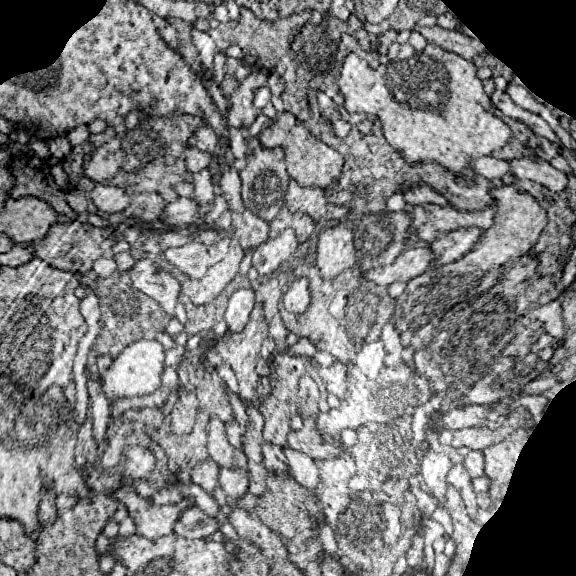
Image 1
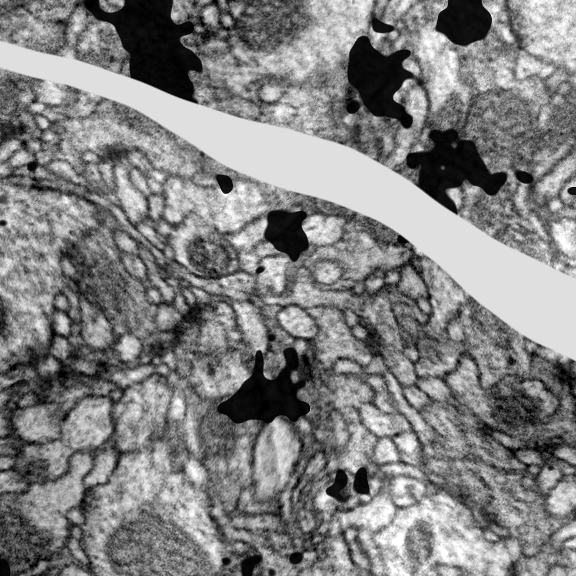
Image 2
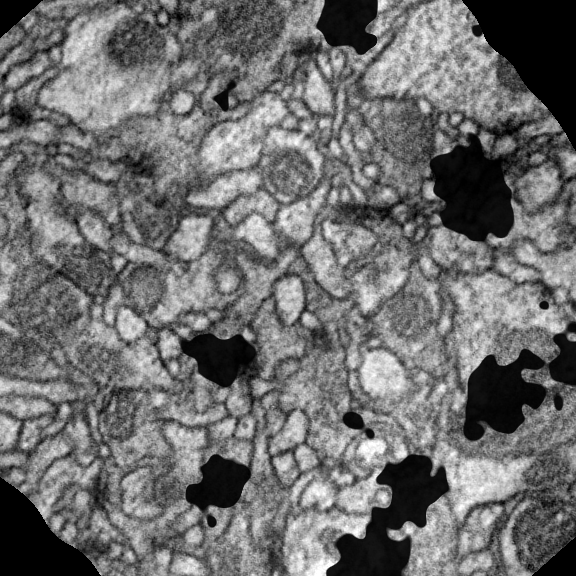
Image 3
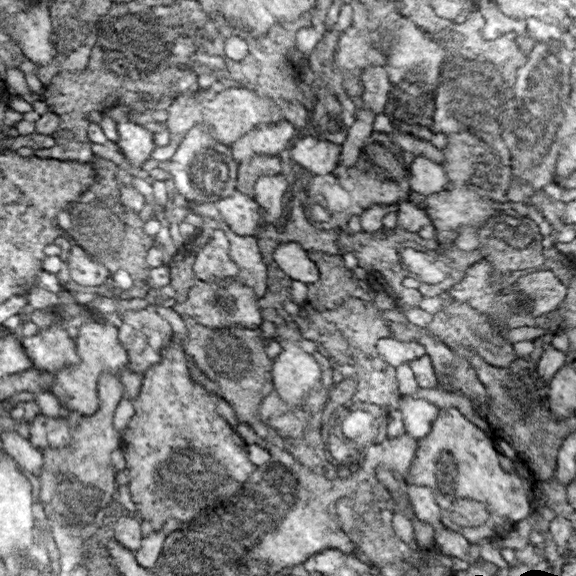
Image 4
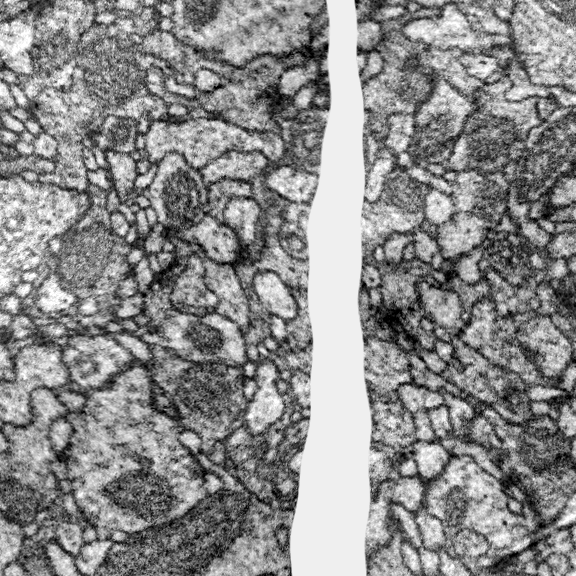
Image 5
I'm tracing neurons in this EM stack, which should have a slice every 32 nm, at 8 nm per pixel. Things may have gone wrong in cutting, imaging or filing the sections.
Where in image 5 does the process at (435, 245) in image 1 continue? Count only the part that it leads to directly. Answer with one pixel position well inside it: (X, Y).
(402, 127)

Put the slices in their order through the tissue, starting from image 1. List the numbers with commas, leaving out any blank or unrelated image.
1, 2, 3, 4, 5

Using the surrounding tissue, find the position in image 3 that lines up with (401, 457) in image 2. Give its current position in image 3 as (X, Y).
(298, 470)

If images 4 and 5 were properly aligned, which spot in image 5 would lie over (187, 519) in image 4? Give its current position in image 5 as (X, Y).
(133, 534)

